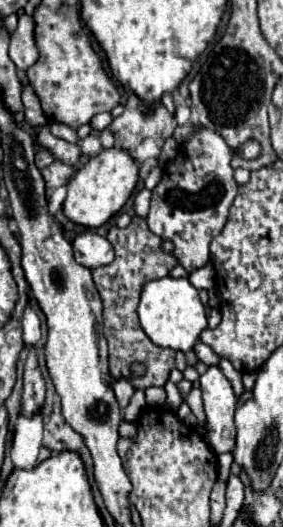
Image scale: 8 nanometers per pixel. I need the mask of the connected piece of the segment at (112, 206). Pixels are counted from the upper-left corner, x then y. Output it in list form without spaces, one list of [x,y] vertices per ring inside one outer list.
[[[103,149],[99,155],[91,157],[81,169],[75,171],[73,179],[67,183],[67,197],[63,203],[63,213],[77,225],[97,229],[103,223],[107,223],[129,199],[131,191],[137,185],[137,165],[135,159],[119,149]]]

